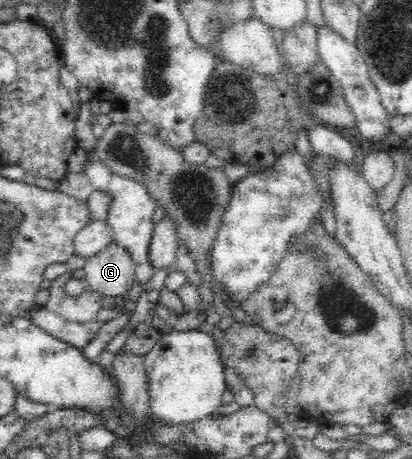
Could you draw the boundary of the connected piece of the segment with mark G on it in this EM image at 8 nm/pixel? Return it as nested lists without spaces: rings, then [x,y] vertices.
[[[116,243],[90,257],[84,265],[85,282],[102,297],[118,297],[136,281],[130,253]]]

